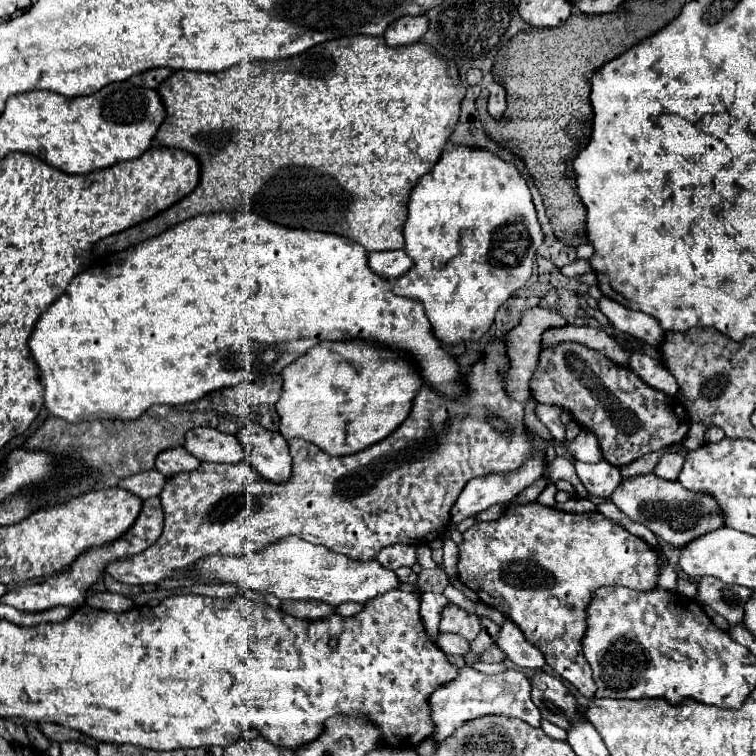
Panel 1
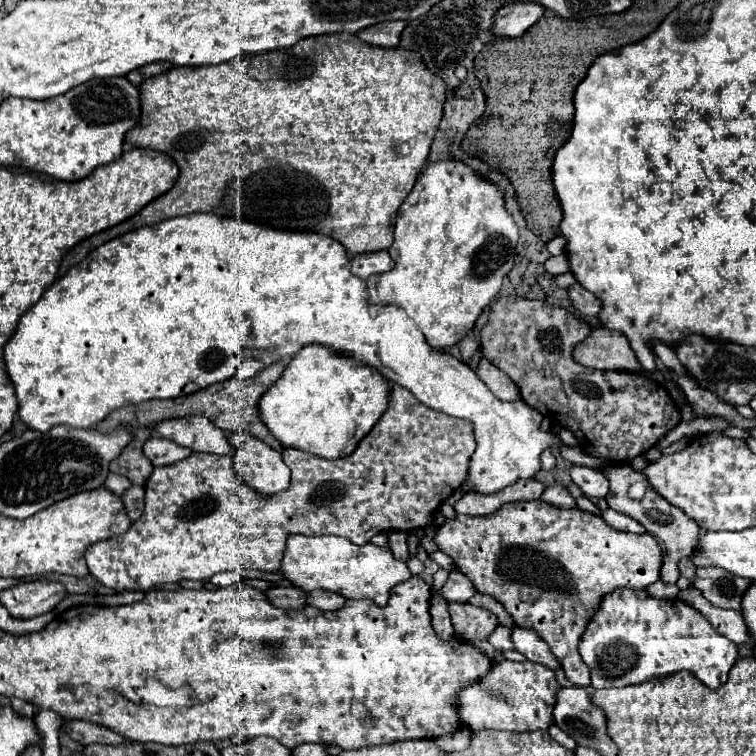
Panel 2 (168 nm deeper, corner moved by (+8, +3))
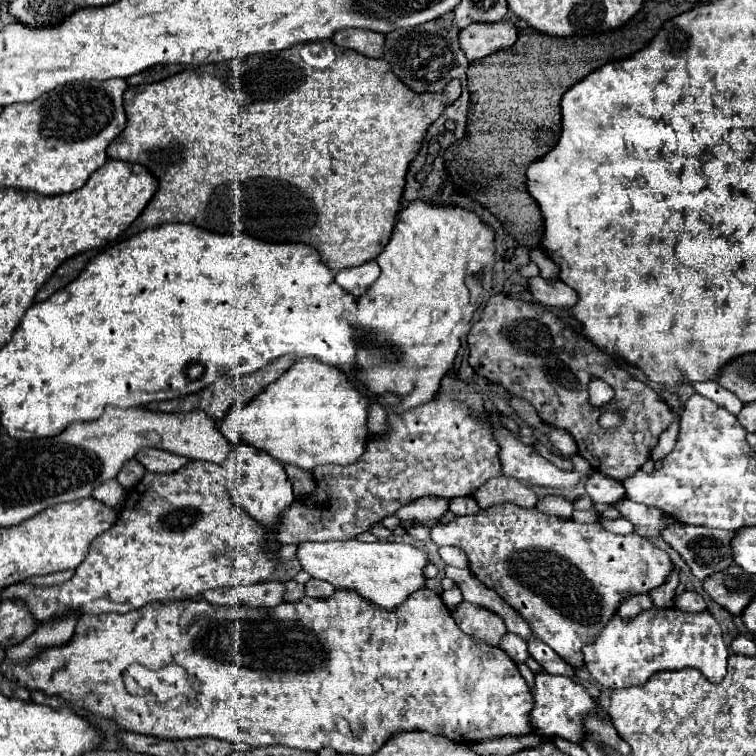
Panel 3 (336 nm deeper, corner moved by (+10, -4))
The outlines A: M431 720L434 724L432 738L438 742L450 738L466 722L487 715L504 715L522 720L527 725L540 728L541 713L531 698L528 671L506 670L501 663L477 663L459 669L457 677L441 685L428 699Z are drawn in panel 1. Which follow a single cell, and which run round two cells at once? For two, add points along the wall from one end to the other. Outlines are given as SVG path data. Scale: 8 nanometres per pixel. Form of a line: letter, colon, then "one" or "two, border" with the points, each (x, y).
A: two, border (469, 666), (486, 674), (495, 674), (506, 670)

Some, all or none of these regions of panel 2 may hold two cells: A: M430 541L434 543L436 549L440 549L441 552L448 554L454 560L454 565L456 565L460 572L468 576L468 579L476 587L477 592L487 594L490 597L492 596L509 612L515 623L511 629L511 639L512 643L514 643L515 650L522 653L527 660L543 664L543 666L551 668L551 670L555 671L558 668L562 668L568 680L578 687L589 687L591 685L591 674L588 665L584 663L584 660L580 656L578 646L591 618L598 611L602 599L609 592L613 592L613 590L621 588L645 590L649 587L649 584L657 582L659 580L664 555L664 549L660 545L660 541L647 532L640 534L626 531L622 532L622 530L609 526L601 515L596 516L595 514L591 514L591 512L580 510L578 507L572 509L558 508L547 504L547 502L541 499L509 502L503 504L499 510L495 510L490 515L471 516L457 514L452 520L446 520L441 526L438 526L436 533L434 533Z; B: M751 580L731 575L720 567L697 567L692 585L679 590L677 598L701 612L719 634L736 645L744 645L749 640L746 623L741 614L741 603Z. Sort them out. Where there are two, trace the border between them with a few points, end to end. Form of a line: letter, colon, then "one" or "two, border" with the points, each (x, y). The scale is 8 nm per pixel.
A: two, border (515, 625), (533, 629), (549, 646), (551, 653), (561, 667)
B: two, border (691, 586), (714, 605), (740, 611)

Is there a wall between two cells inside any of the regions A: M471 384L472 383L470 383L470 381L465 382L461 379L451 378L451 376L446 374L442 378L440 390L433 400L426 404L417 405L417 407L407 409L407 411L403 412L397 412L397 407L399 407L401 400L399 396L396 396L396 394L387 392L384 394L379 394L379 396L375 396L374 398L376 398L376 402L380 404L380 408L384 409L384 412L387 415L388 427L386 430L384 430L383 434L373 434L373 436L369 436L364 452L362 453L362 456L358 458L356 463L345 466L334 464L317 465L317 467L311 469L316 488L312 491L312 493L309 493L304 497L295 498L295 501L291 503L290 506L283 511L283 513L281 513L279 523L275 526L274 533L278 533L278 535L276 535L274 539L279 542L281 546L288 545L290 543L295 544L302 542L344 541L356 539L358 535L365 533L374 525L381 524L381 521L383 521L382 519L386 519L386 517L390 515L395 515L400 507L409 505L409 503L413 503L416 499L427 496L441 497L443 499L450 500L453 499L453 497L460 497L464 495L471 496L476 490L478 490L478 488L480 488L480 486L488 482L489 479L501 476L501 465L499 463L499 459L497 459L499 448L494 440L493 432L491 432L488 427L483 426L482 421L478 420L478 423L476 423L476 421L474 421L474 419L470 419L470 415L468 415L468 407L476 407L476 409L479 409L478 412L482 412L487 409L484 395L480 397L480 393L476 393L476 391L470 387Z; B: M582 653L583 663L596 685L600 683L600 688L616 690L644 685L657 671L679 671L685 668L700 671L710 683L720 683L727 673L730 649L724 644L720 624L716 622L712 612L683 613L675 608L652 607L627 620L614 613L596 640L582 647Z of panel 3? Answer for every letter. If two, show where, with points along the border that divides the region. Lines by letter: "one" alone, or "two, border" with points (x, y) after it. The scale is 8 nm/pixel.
A: one
B: one

